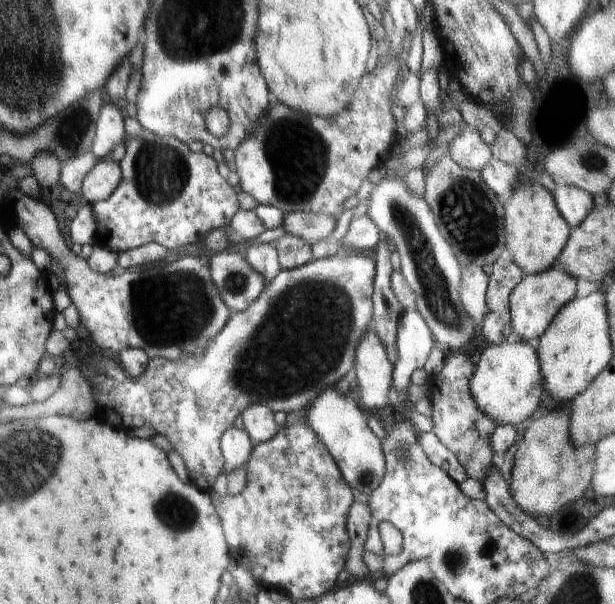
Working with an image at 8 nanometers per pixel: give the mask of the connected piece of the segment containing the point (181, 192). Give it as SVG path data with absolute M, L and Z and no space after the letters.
M134 134L123 142L127 153L119 162L122 170L122 181L118 188L107 199L96 204L96 230L94 245L110 248L118 255L139 248L146 243L156 243L170 248L184 248L188 244L202 243L208 232L230 225L234 214L240 210L238 196L234 188L218 174L216 162L202 152L192 152L186 144L172 136L156 134Z

